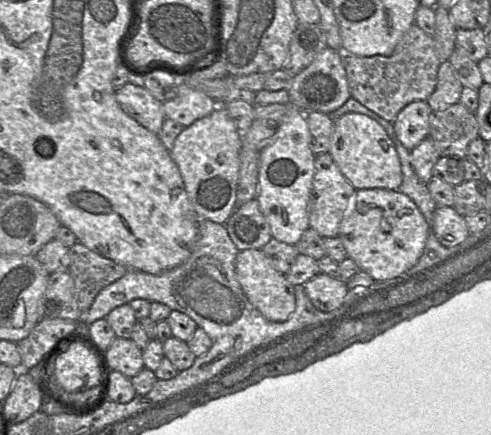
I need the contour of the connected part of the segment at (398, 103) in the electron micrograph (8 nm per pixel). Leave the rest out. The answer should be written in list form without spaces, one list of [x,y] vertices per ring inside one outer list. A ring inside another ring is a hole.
[[[413,24],[390,55],[357,56],[341,51],[351,96],[382,118],[394,123],[399,112],[414,101],[427,101],[434,92],[441,64],[435,40]]]

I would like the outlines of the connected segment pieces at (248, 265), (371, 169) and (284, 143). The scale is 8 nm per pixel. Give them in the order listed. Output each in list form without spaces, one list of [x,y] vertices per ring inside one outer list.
[[[245,249],[238,251],[236,255],[236,272],[238,281],[246,297],[264,317],[272,321],[283,321],[294,311],[296,306],[294,285],[287,280],[286,275],[278,272],[271,266],[268,258],[261,249]]]
[[[350,112],[334,121],[329,153],[344,177],[358,189],[399,189],[403,174],[393,141],[375,119]]]
[[[288,107],[288,115],[278,126],[274,139],[259,152],[258,192],[256,199],[266,218],[272,237],[295,245],[309,226],[309,200],[315,173],[315,157],[306,115]]]

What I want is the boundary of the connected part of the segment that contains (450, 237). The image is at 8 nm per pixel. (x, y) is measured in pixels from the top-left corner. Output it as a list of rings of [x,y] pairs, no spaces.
[[[438,206],[434,213],[434,233],[442,245],[453,247],[464,241],[470,231],[465,216],[459,214],[453,206]]]

